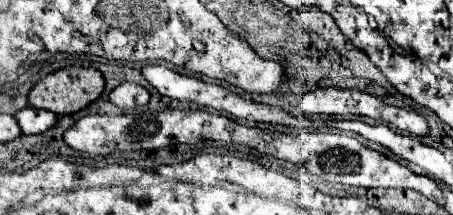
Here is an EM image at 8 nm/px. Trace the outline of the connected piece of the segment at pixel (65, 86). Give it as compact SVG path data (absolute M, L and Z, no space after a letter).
M70 66L62 68L58 72L52 72L44 76L28 94L28 106L50 110L56 114L74 114L82 108L86 108L90 102L94 102L104 90L104 78L96 68L84 68L84 66Z

